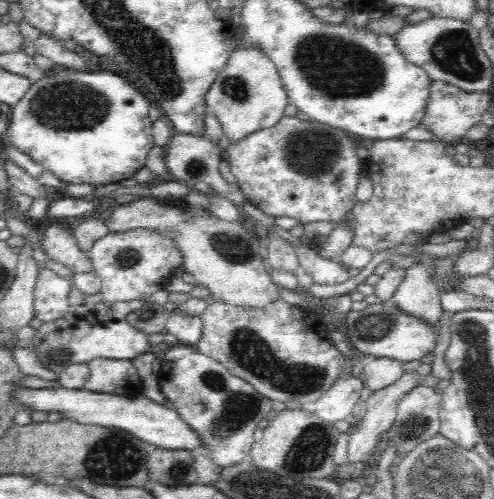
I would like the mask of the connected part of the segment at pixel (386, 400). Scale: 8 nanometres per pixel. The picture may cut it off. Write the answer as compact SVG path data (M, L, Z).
M423 368L419 372L417 374L414 374L414 372L404 372L392 385L370 395L369 399L365 402L366 413L364 418L359 422L360 426L354 433L349 434L347 464L367 463L370 460L370 457L372 457L377 448L376 446L383 439L384 433L387 433L395 423L398 403L408 392L421 385L424 377L426 377L426 373L429 373L429 369Z

